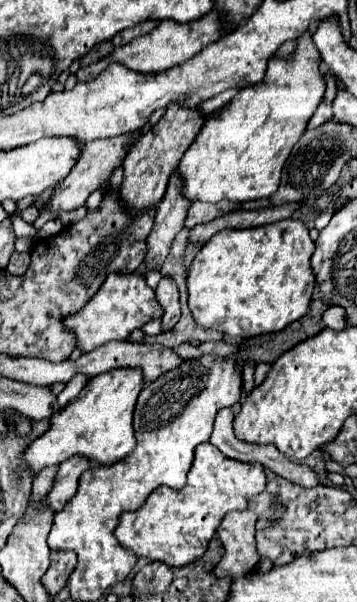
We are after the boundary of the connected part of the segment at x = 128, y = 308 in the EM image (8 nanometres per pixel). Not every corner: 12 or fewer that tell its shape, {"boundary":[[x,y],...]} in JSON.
{"boundary":[[141,274],[107,278],[65,320],[87,354],[161,316]]}

